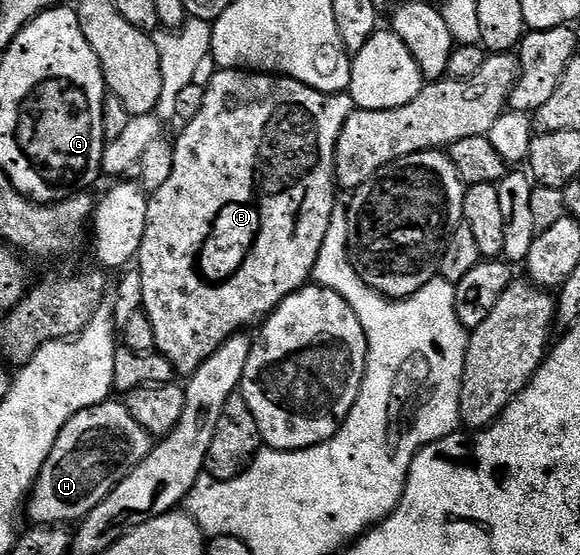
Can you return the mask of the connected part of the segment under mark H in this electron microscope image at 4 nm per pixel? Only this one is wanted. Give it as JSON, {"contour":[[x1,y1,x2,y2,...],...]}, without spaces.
{"contour":[[123,401,100,402,75,414,62,428,58,440,54,440,54,448,46,456,46,464,42,464,42,472,26,499,29,523,54,526,76,524,87,518,91,510,112,494,130,464,143,459,146,450,140,447,140,441,145,438]]}

